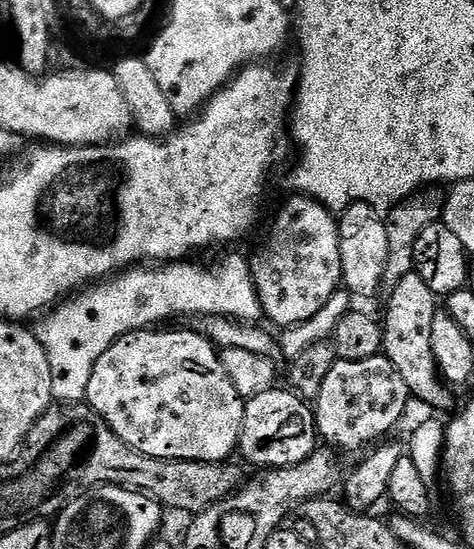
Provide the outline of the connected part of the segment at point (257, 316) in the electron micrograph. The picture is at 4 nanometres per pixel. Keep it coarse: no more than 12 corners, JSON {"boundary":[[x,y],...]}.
{"boundary":[[247,256],[129,267],[38,328],[53,398],[83,402],[94,363],[171,317],[261,320]]}

